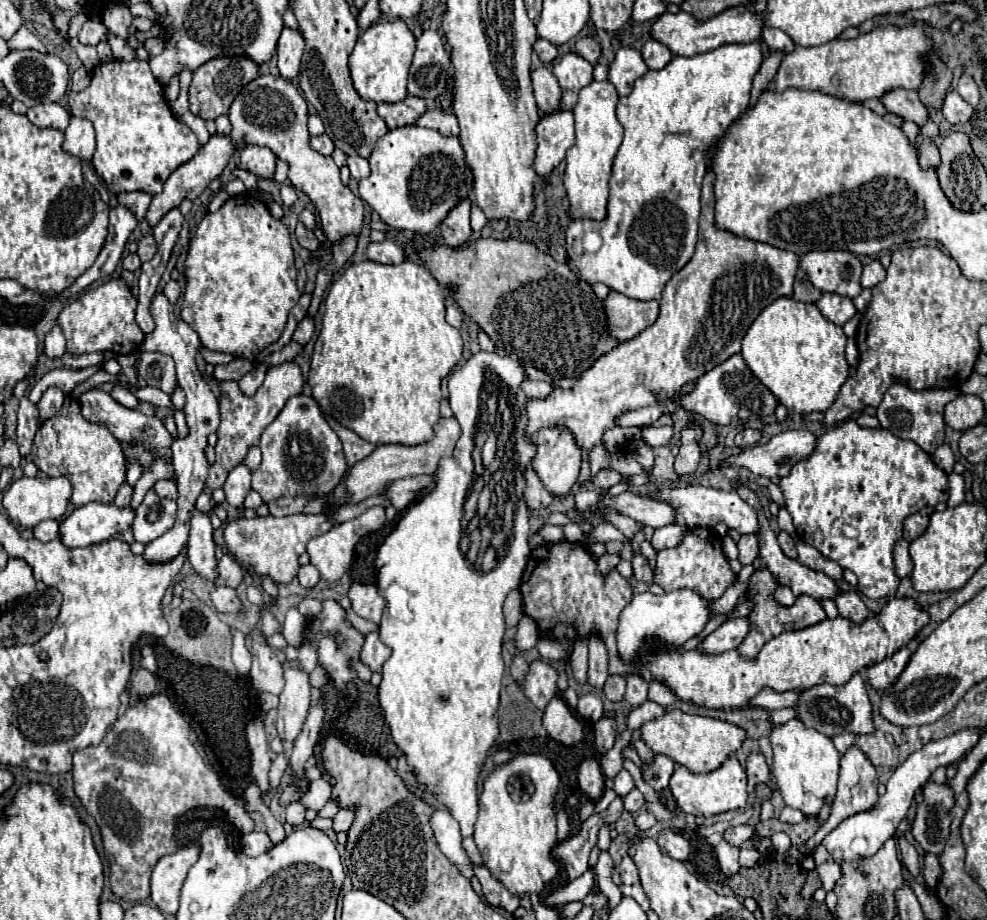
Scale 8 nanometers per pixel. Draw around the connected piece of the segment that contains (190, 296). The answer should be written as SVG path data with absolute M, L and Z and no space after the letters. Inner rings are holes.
M238 195L230 197L216 213L208 213L190 239L184 265L186 291L180 317L198 333L206 349L252 361L262 349L280 339L288 313L300 299L300 291L296 287L294 251L288 229L282 225L282 221L270 215L264 201L254 199L252 195Z

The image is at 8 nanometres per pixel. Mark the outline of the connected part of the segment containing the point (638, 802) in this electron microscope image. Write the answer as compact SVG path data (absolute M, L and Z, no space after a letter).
M634 787L626 797L624 797L624 809L626 811L638 811L644 805L644 795Z

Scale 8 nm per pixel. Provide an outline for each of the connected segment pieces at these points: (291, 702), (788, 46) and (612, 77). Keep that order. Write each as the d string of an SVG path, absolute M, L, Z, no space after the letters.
M296 661L284 663L284 679L286 685L280 695L276 729L282 741L294 743L308 717L310 685L308 685L308 673L304 673Z
M770 27L764 29L762 39L764 39L764 43L768 45L770 51L782 51L784 55L792 53L794 47L796 47L794 41L784 31L780 31L780 29L770 29Z
M622 47L616 51L614 61L610 63L608 81L616 87L618 95L628 95L632 91L634 79L642 77L648 71L642 55L638 49Z

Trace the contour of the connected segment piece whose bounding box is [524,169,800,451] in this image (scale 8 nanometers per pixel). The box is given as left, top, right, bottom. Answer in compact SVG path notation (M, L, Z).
M708 169L702 183L702 213L698 227L696 253L684 269L680 269L664 287L660 299L660 315L654 325L644 329L638 337L620 343L606 355L594 361L592 367L574 379L570 389L556 387L546 399L528 399L526 403L526 429L528 439L544 427L566 427L576 439L576 445L584 451L592 451L602 443L604 431L616 425L616 419L628 411L636 411L654 405L660 399L672 397L688 381L702 377L706 371L724 363L734 353L740 353L742 335L750 329L750 323L758 313L778 297L792 297L792 285L798 271L798 255L772 247L768 243L758 243L742 239L734 233L722 231L714 223L714 173Z

